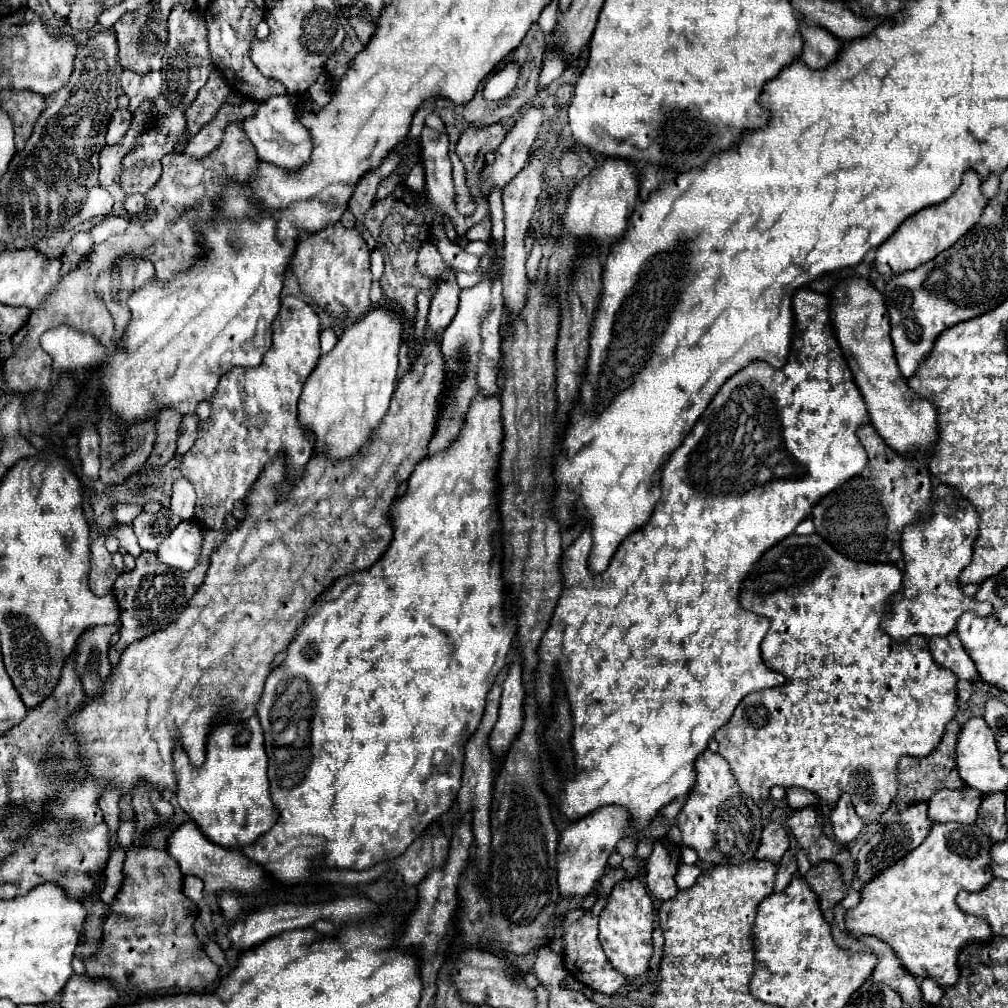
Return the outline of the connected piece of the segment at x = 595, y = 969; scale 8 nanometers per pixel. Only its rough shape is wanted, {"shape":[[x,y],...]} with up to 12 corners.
{"shape":[[608,895],[566,927],[564,965],[586,987],[614,995],[626,977],[598,939]]}

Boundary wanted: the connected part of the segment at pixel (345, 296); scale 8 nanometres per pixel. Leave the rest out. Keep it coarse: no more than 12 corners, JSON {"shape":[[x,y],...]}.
{"shape":[[340,221],[300,233],[292,271],[332,316],[372,309],[370,251]]}

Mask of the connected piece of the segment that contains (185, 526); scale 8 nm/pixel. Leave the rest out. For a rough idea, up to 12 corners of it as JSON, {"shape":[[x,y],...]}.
{"shape":[[182,521],[156,549],[174,569],[194,569],[202,547],[198,521]]}

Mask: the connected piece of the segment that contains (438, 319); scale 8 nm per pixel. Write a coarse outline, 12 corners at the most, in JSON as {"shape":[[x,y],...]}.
{"shape":[[456,271],[440,277],[428,331],[438,337],[458,311]]}

